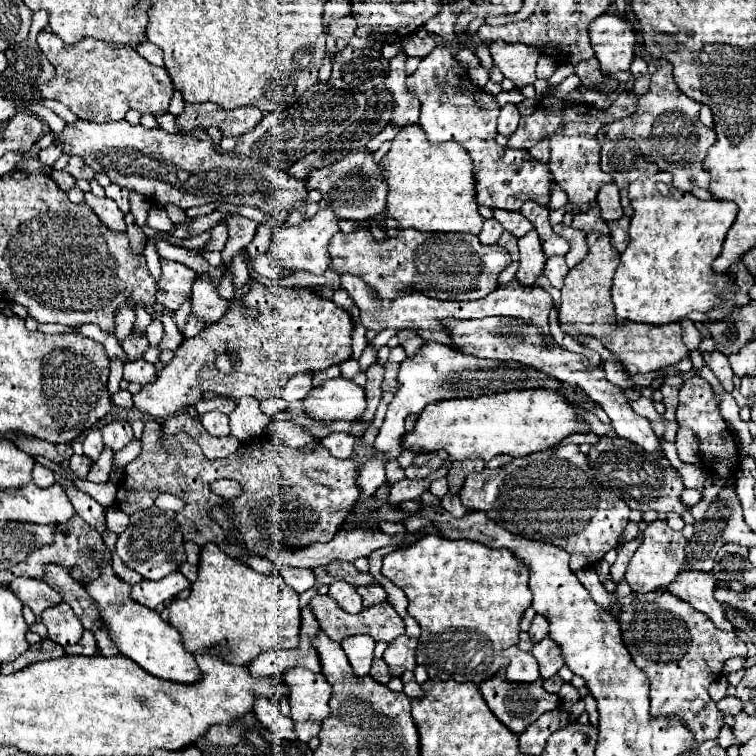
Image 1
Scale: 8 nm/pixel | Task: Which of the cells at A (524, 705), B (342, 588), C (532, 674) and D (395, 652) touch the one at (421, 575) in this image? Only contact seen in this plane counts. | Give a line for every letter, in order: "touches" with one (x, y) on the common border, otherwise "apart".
A: touches (491, 677)
B: apart
C: touches (506, 657)
D: touches (415, 651)

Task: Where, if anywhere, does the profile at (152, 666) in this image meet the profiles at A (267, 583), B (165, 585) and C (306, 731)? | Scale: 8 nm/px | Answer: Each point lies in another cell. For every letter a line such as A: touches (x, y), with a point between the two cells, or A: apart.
A: touches (181, 637)
B: touches (138, 602)
C: apart

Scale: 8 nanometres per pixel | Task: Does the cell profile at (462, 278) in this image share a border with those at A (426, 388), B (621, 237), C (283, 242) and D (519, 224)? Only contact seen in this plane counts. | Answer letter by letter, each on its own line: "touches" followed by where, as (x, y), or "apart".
A: apart
B: apart
C: touches (328, 248)
D: apart

